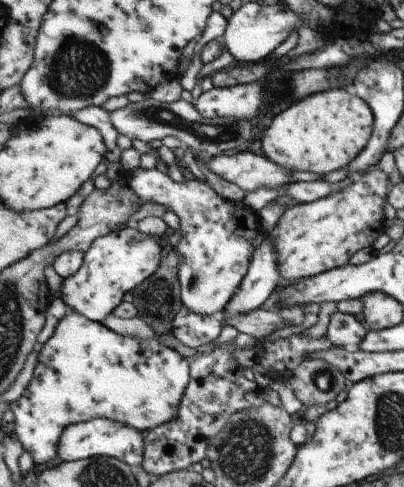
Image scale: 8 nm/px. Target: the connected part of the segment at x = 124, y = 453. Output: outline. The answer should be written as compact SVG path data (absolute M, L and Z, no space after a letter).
M97 418L91 421L69 426L63 434L59 443L62 461L81 461L89 458L109 456L127 462L135 468L142 466L145 456L145 439L137 428L116 422L107 418Z

